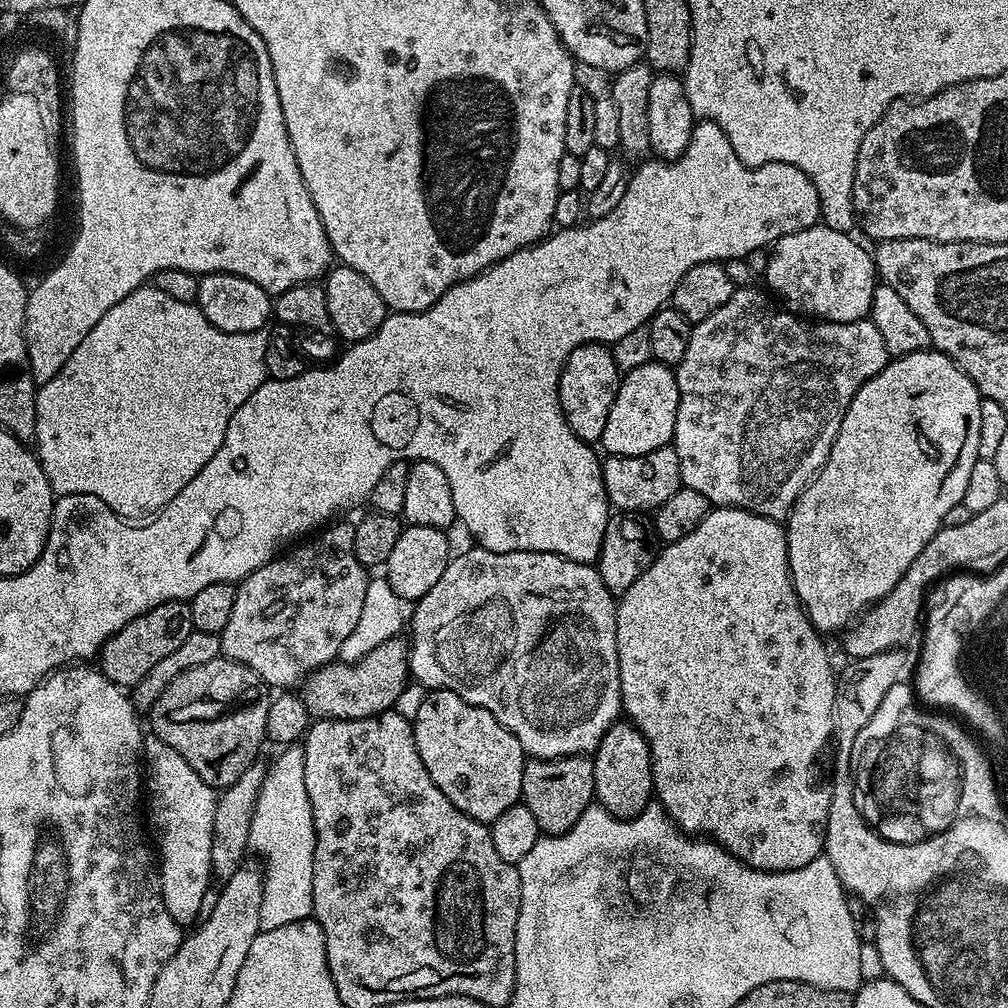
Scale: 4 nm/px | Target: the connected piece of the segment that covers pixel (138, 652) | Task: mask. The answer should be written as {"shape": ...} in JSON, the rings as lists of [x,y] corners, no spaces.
{"shape":[[[185,601],[162,602],[162,606],[154,606],[154,610],[122,626],[122,630],[115,632],[101,646],[98,653],[99,671],[110,682],[119,684],[125,690],[131,689],[138,682],[142,682],[142,678],[146,678],[146,674],[150,674],[150,670],[154,670],[154,666],[162,662],[162,658],[170,658],[170,653],[178,650],[178,646],[182,646],[182,642],[190,638],[193,630],[190,610]]]}

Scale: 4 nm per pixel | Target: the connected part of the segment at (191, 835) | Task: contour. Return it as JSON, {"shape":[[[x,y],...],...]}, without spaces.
{"shape":[[[145,735],[142,754],[146,763],[146,806],[148,802],[152,824],[156,827],[154,844],[158,849],[160,885],[166,910],[170,910],[174,922],[192,926],[200,920],[198,909],[202,907],[202,897],[214,880],[210,842],[214,834],[217,793],[202,782],[194,766],[190,766],[174,746],[166,746],[162,738]]]}

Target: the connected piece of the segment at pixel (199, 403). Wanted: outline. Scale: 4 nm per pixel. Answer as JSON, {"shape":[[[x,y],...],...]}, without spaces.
{"shape":[[[145,286],[126,294],[122,302],[110,306],[102,318],[98,318],[98,326],[78,342],[78,350],[66,358],[62,370],[50,378],[50,382],[39,385],[36,390],[36,438],[34,451],[40,461],[42,470],[50,482],[53,493],[57,497],[69,496],[70,494],[94,494],[94,498],[102,498],[106,506],[116,516],[129,522],[140,522],[145,518],[151,518],[157,512],[167,506],[173,498],[218,454],[218,446],[222,446],[222,438],[226,438],[226,426],[230,426],[230,418],[258,386],[269,379],[266,370],[266,350],[268,349],[269,333],[261,330],[259,332],[247,332],[246,334],[230,334],[218,330],[202,314],[202,310],[195,303],[187,304],[178,302],[178,298],[170,298],[162,290],[154,286]]]}

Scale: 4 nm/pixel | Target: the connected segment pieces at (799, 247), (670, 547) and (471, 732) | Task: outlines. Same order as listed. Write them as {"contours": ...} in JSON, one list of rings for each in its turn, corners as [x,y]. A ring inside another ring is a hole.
{"contours":[[[[823,226],[786,234],[771,245],[768,265],[762,274],[763,279],[768,279],[769,286],[781,296],[779,299],[797,314],[830,322],[863,320],[872,310],[872,299],[878,283],[878,273],[873,253],[869,249],[867,252],[858,241],[851,240],[852,238],[847,232],[830,230]]],[[[713,507],[706,514],[706,518],[702,518],[702,522],[698,522],[698,526],[694,526],[694,530],[690,530],[690,534],[686,534],[686,538],[678,538],[678,542],[673,544],[664,544],[656,553],[656,561],[645,570],[642,578],[638,578],[638,582],[634,582],[634,586],[630,586],[630,590],[626,590],[623,596],[619,597],[616,606],[620,703],[623,715],[636,725],[636,729],[644,735],[646,742],[650,746],[650,754],[652,755],[652,787],[655,799],[668,811],[668,817],[683,832],[699,834],[701,837],[716,841],[727,852],[734,854],[751,868],[766,870],[767,872],[785,872],[786,870],[794,870],[798,866],[806,866],[806,862],[814,862],[814,858],[818,858],[824,852],[824,831],[828,829],[828,811],[832,805],[832,797],[829,789],[827,787],[824,789],[820,785],[819,778],[816,777],[816,763],[819,762],[820,755],[824,752],[824,747],[830,744],[834,736],[836,681],[838,676],[835,671],[832,673],[832,660],[828,657],[828,652],[824,649],[824,644],[820,640],[823,640],[821,633],[816,631],[816,627],[812,625],[810,618],[804,612],[804,607],[800,605],[800,600],[796,597],[796,591],[792,585],[792,577],[788,574],[788,537],[785,529],[777,521],[770,519],[769,516],[759,516],[741,508]]],[[[437,688],[427,693],[428,697],[416,708],[416,716],[411,717],[412,733],[418,754],[422,758],[422,766],[426,766],[426,774],[434,778],[434,786],[450,798],[450,802],[458,810],[462,810],[470,818],[481,822],[491,822],[498,814],[506,814],[510,806],[522,800],[522,770],[526,763],[523,746],[482,706],[474,706],[466,702],[458,694],[445,688]]]]}

